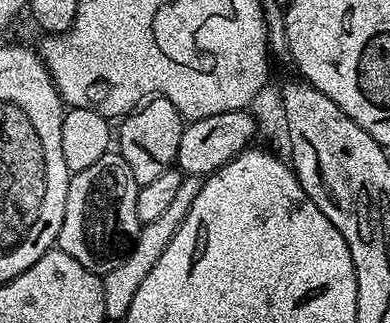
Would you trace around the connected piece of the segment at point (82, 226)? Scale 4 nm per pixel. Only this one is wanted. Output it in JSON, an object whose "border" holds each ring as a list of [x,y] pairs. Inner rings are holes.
{"border":[[[109,150],[106,154],[102,154],[102,158],[94,162],[94,166],[86,166],[86,170],[75,173],[69,179],[66,214],[62,218],[58,247],[66,254],[70,254],[70,258],[78,258],[78,262],[82,262],[86,270],[97,274],[114,270],[114,266],[122,266],[122,262],[136,245],[136,239],[142,227],[136,213],[136,199],[139,193],[140,185],[136,183],[126,158],[122,158],[116,150]]]}

